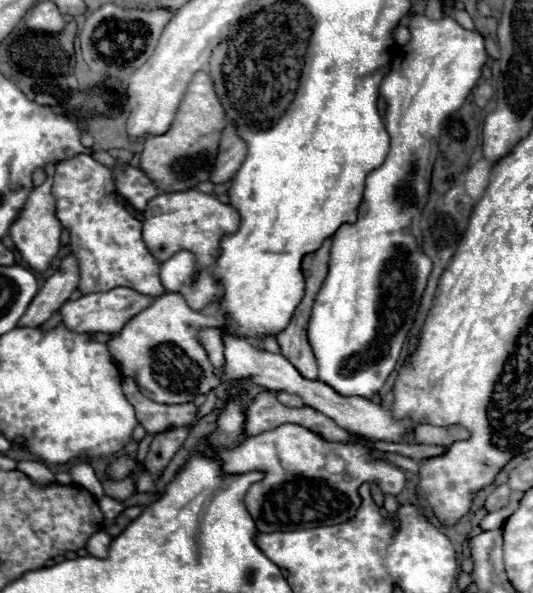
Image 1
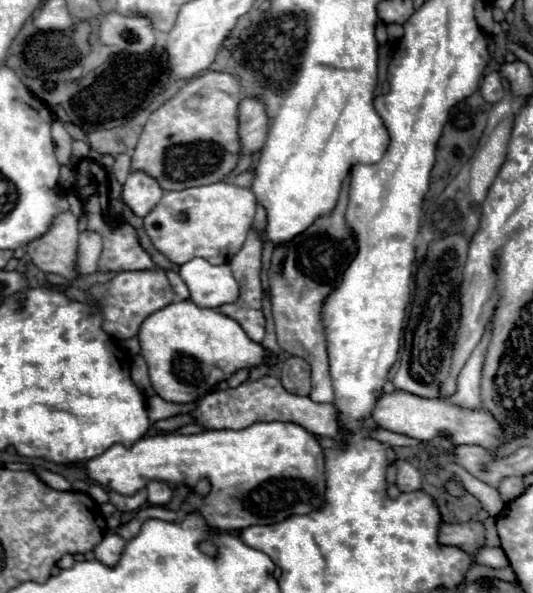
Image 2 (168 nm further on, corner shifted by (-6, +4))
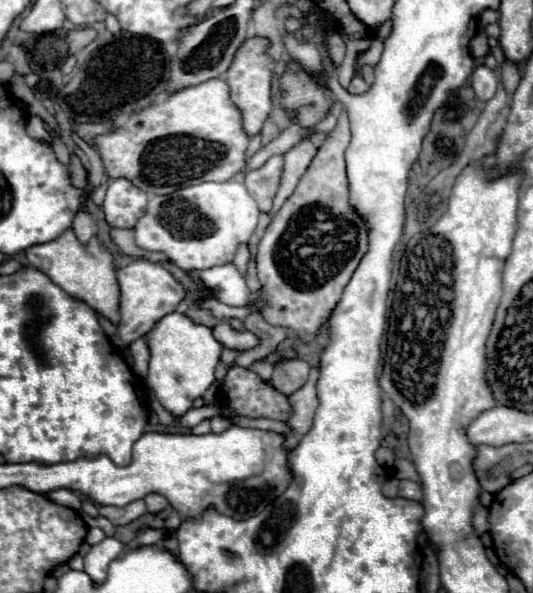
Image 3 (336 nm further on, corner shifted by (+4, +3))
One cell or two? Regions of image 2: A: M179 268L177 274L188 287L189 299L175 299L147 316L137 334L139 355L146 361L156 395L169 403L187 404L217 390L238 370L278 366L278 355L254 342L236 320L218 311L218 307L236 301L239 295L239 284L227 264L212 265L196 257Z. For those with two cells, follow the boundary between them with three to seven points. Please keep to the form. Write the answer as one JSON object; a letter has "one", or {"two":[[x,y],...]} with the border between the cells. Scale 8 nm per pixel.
{"A":{"two":[[189,299],[200,307],[216,309]]}}

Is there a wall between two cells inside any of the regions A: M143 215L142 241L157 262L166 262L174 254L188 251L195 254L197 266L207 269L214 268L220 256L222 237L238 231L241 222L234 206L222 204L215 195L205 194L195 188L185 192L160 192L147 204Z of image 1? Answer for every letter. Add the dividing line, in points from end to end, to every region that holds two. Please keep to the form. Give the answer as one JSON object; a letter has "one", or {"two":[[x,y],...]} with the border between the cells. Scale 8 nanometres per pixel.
{"A":"one"}

